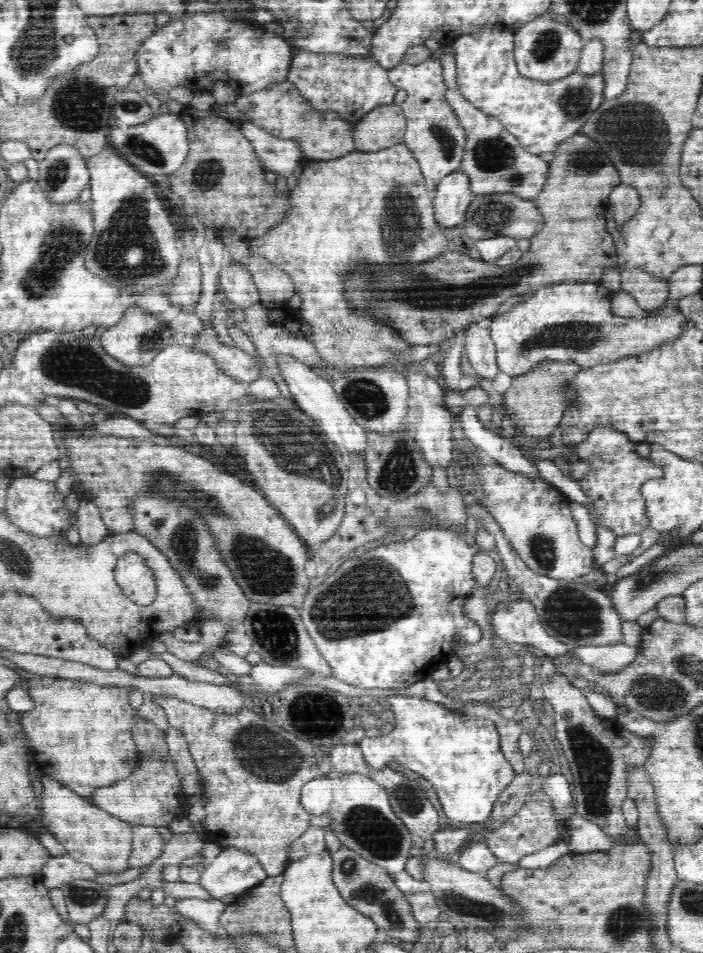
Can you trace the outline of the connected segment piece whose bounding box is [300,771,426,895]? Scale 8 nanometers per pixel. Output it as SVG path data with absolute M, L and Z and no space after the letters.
M334 771L330 776L322 774L308 782L301 790L300 802L310 815L318 817L330 813L332 821L329 826L340 839L341 846L368 861L378 861L404 895L413 894L426 889L426 885L414 879L405 869L406 861L414 852L412 833L394 815L386 795L382 787L362 775L338 775Z

